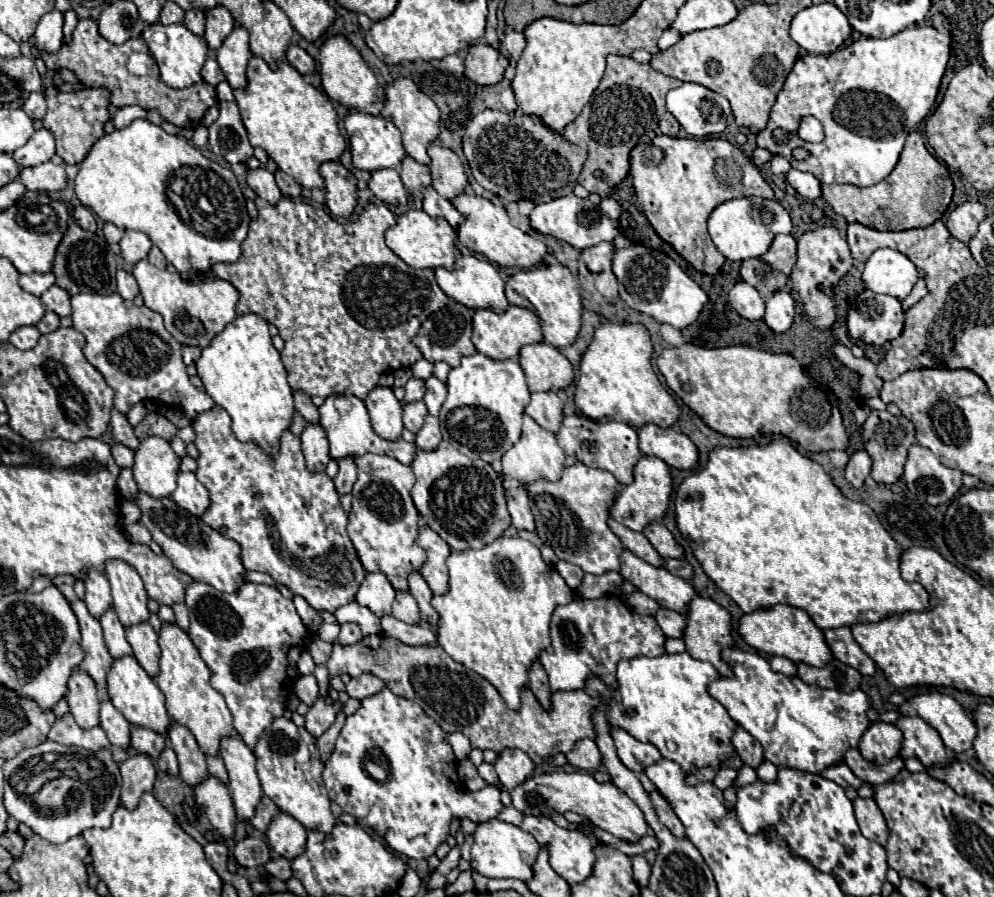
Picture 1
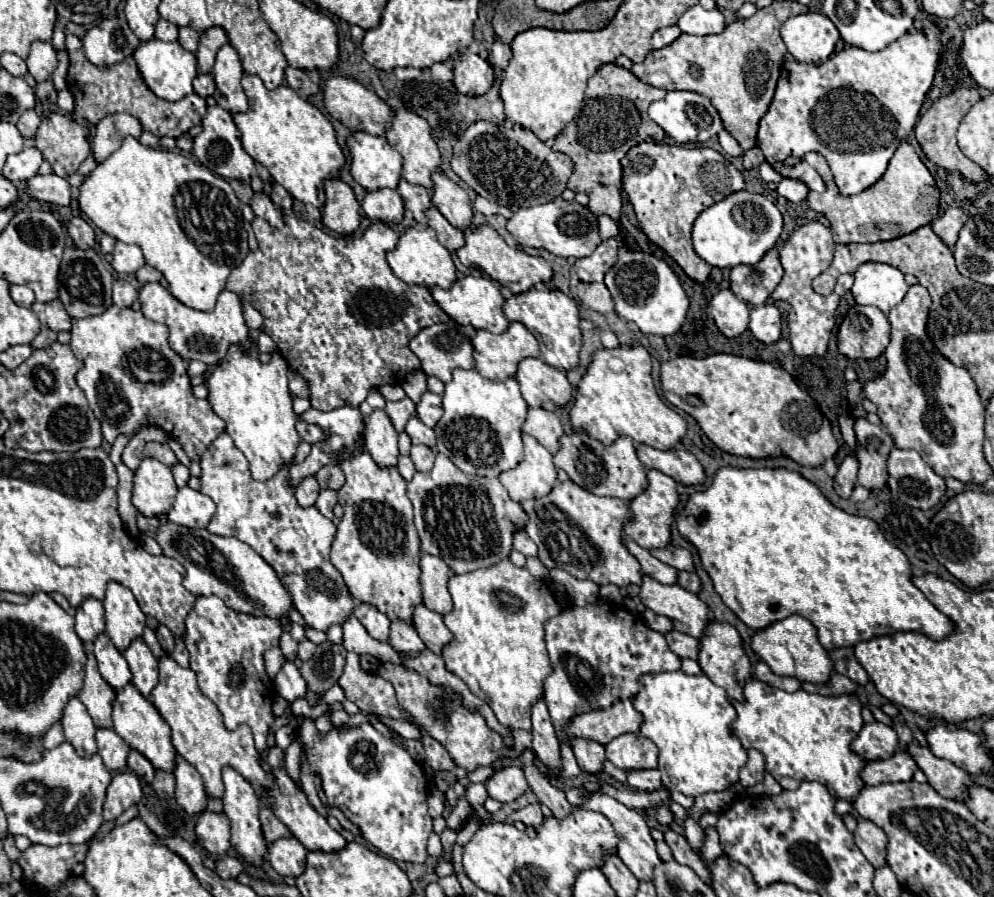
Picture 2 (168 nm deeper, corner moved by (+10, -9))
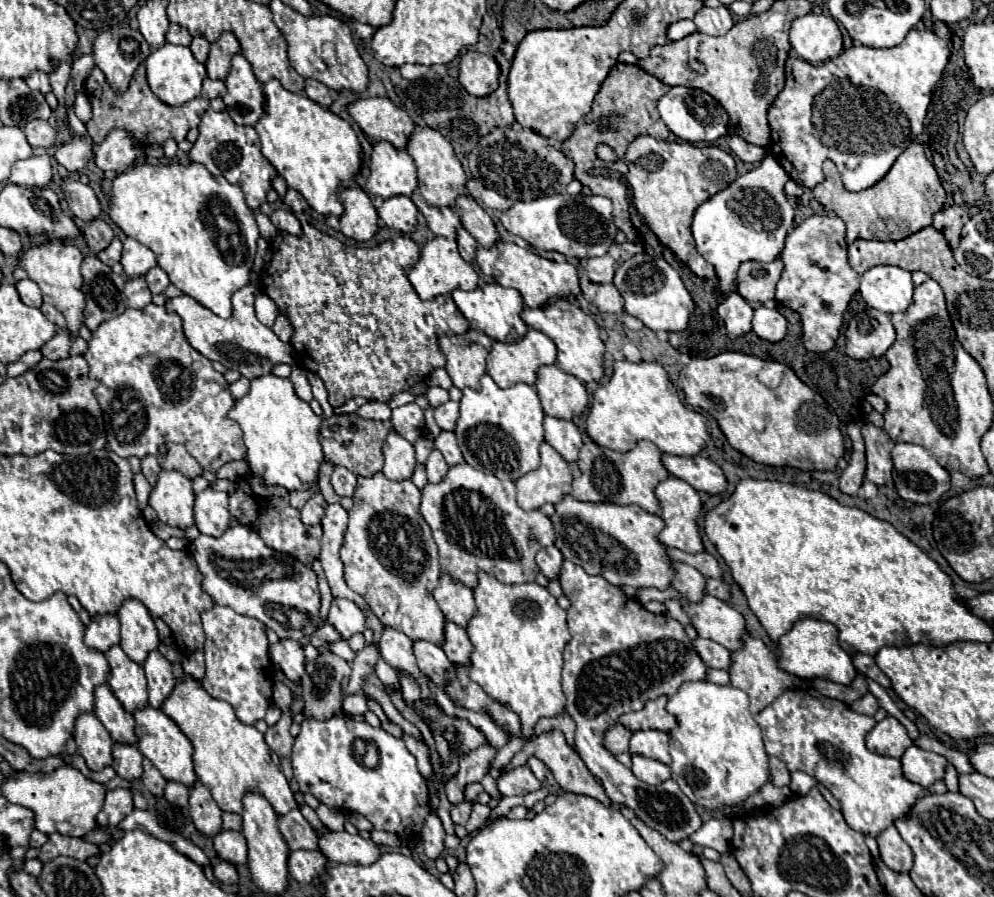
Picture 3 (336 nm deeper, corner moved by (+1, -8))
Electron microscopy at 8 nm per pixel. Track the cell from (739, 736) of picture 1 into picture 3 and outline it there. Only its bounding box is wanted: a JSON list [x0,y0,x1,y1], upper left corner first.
[770,756,790,786]

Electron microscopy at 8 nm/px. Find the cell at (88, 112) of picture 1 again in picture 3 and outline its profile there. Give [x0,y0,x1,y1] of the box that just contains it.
[54,136,92,172]

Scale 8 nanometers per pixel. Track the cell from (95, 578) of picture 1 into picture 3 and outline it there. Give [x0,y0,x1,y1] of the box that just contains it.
[84,614,120,652]

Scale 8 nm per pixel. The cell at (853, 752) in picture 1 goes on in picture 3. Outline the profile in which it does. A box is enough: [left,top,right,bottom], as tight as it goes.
[900,746,946,788]

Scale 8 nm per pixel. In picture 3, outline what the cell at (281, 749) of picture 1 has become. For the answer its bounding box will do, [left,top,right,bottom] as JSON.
[318,830,380,864]

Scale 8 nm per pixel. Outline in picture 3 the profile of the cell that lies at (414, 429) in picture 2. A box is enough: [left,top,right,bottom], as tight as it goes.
[434,432,464,466]

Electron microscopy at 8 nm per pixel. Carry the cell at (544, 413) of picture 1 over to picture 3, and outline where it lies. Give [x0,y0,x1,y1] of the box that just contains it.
[544,418,582,462]

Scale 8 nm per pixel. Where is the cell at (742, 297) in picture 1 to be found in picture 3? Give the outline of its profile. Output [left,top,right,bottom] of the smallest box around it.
[718,292,754,338]

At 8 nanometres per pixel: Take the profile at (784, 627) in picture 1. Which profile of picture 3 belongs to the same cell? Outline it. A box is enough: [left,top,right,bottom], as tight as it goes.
[778,618,856,684]

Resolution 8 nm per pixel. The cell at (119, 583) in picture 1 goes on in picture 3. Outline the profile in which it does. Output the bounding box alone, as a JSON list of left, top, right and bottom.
[118,598,158,664]

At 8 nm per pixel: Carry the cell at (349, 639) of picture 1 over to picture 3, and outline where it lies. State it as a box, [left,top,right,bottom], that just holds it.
[304,654,350,720]

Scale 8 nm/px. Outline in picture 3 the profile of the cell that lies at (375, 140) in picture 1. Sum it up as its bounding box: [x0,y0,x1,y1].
[366,142,416,200]

